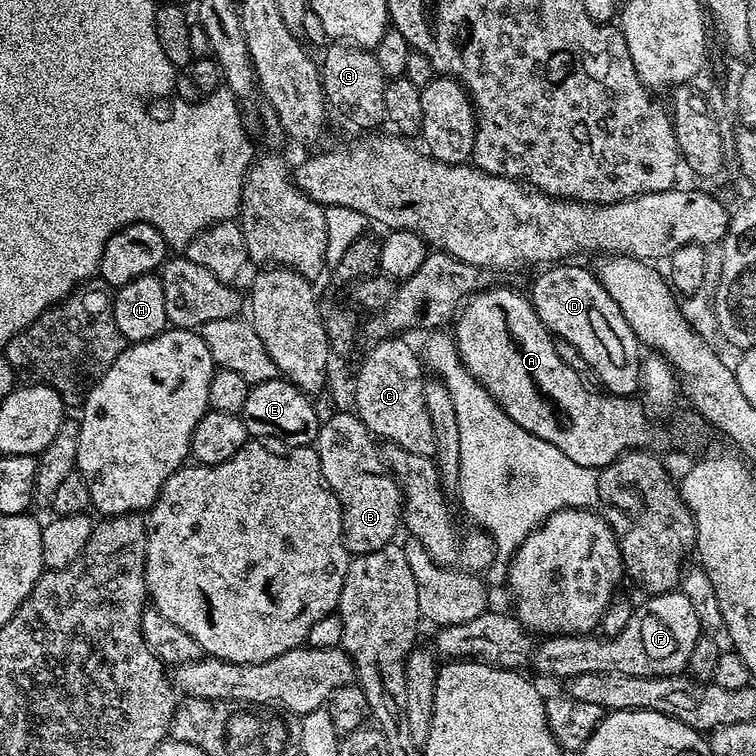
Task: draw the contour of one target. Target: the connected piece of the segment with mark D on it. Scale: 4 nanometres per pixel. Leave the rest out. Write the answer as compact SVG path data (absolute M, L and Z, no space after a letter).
M560 262L541 271L544 273L533 282L532 292L530 291L532 307L536 309L538 318L548 327L553 337L560 337L576 346L589 366L594 366L594 370L596 366L597 378L605 384L605 389L610 390L611 395L631 397L635 393L632 391L642 384L642 345L636 339L630 322L626 322L622 310L618 310L618 302L614 302L614 298L606 294L599 279L593 273L591 276L586 269L572 263L576 262Z

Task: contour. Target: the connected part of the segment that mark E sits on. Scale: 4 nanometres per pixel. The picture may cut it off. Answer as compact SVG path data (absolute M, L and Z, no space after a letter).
M283 378L263 380L260 384L251 385L242 413L249 437L267 438L269 441L285 440L288 446L315 445L316 435L320 433L322 416L316 413L312 400L313 397L309 393Z

